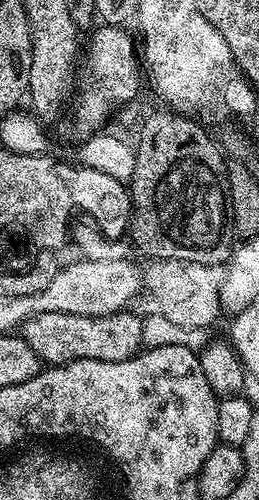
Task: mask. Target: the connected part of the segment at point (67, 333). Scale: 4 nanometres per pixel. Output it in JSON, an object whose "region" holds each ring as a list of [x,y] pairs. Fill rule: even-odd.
{"region":[[[123,311],[107,317],[85,317],[82,314],[44,313],[21,326],[20,336],[36,351],[39,362],[47,366],[67,365],[80,359],[126,361],[143,348],[141,316]]]}

